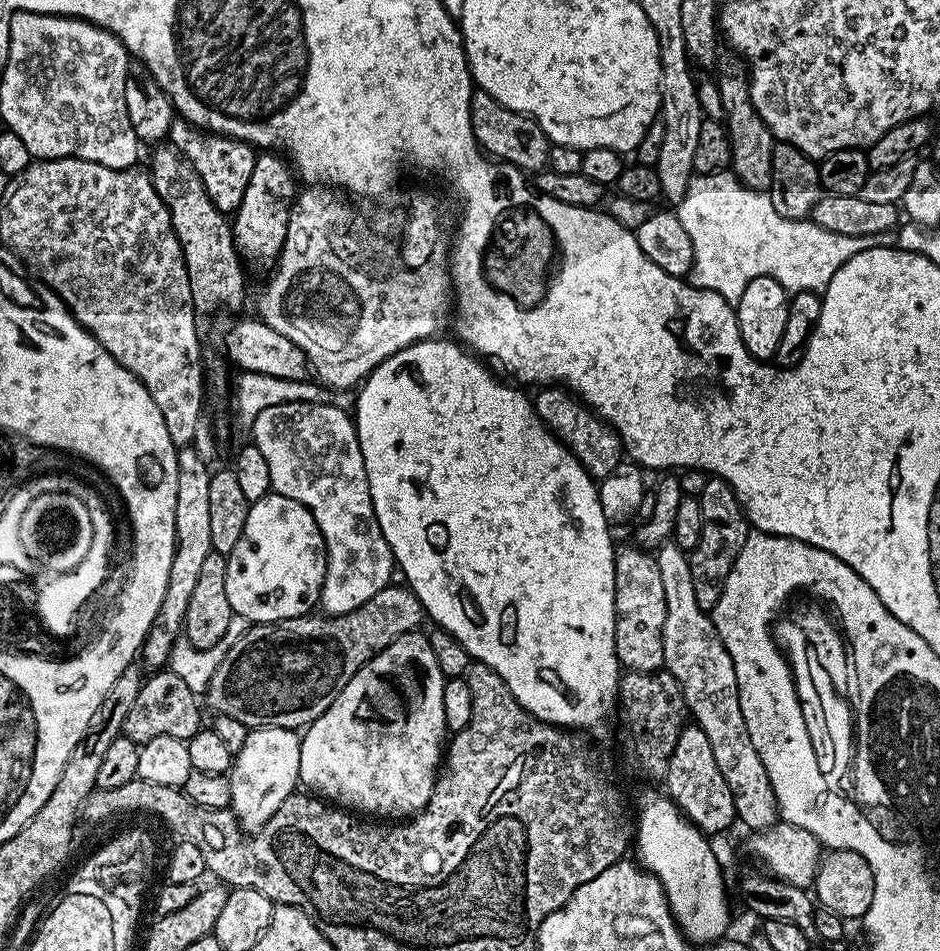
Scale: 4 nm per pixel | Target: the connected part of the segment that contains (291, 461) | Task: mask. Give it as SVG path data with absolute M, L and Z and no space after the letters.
M290 401L289 404L269 406L262 410L251 422L250 429L251 439L258 450L262 450L266 463L270 465L272 491L286 498L294 498L294 502L306 506L306 510L314 514L314 522L318 522L318 530L328 554L319 607L330 616L358 610L358 606L362 606L362 602L370 602L378 590L389 587L391 580L388 579L394 573L394 561L390 546L382 534L382 526L378 526L378 518L374 514L368 475L353 417L331 402Z

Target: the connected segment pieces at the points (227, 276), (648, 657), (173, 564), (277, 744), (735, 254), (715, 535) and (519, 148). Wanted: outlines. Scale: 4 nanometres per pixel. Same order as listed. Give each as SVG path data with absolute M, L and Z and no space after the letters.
M160 146L152 156L150 175L154 190L162 198L174 232L182 246L186 274L190 278L192 304L197 317L216 316L219 312L236 312L244 304L248 288L244 285L245 261L236 249L229 217L210 202L210 194L202 186L202 178L194 174L194 166L186 162L171 146Z
M629 542L615 549L616 625L614 646L621 669L630 672L659 672L664 668L662 625L666 623L666 593L662 574L651 551Z
M184 446L176 453L178 458L178 502L174 510L176 523L176 549L170 562L170 578L166 582L166 598L158 606L158 614L148 631L142 649L142 663L145 669L160 670L169 663L172 647L181 639L184 630L186 610L198 574L202 571L204 559L213 552L210 542L210 464L201 460L198 450L193 446Z
M254 728L249 731L242 750L235 753L230 769L230 810L245 833L259 832L286 798L297 791L301 739L301 733L291 728Z
M730 170L711 172L705 176L693 175L688 193L675 209L675 214L686 229L686 234L690 234L690 242L694 242L691 284L695 288L714 290L714 294L722 294L722 298L726 298L733 306L742 298L742 290L746 290L750 281L763 276L774 278L790 294L819 293L828 287L830 278L834 278L834 274L838 274L838 270L847 260L854 258L854 254L877 247L878 244L877 237L874 236L830 234L830 230L822 230L822 226L818 226L810 218L782 218L782 214L774 210L774 202L768 192L745 188Z
M710 478L706 482L706 490L702 490L698 499L702 510L702 538L698 546L694 546L694 550L688 553L688 561L690 575L694 578L694 595L698 606L702 606L704 612L711 613L718 598L722 598L726 578L730 570L734 570L734 562L738 562L738 554L742 554L742 546L746 546L750 525L734 490L724 480Z
M476 90L473 91L470 102L470 122L477 144L489 157L506 164L513 164L515 168L528 174L535 174L548 168L550 141L531 116L510 110L502 106L502 102L490 98L490 94Z

